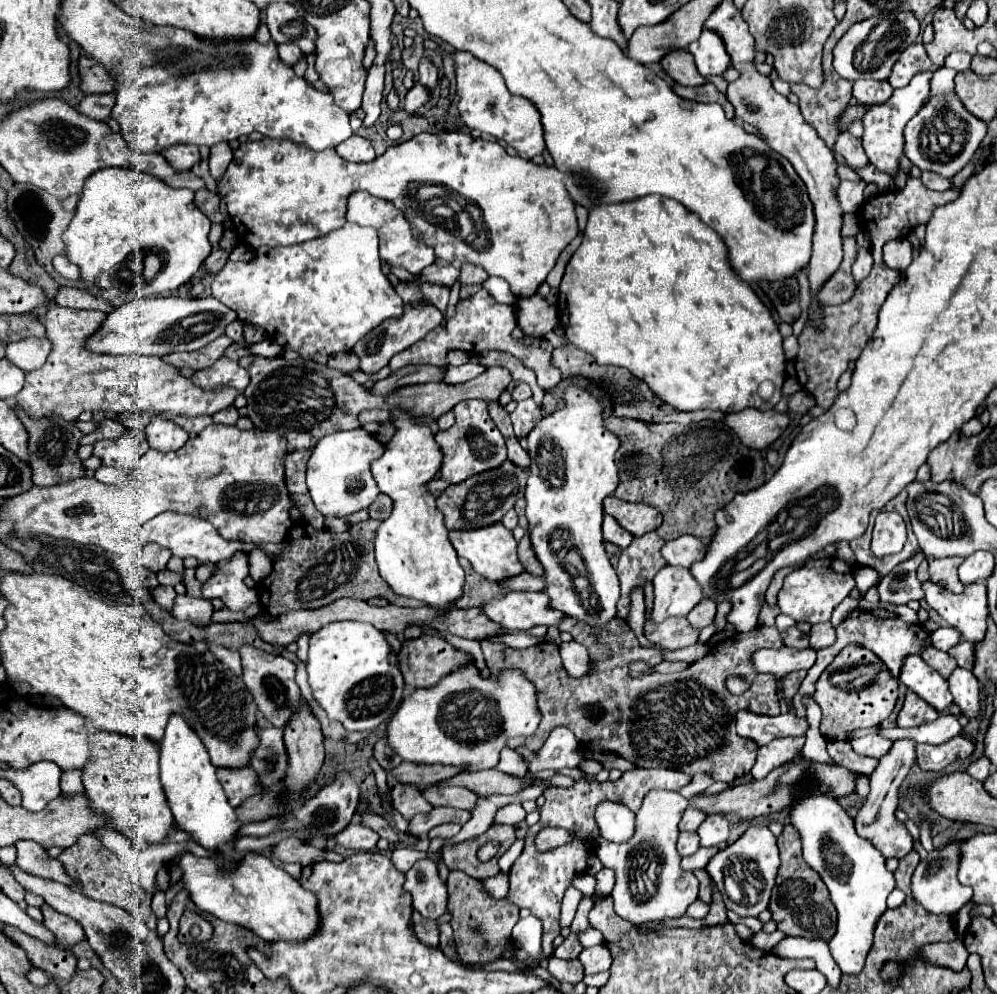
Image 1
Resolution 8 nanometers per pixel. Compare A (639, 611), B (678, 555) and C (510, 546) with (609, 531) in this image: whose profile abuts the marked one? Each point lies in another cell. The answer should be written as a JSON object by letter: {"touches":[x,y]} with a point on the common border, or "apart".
{"A":"apart","B":"apart","C":"apart"}

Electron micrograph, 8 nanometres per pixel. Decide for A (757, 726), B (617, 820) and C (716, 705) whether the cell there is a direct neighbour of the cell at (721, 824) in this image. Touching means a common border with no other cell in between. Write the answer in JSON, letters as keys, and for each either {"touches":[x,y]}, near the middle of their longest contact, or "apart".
{"A":"apart","B":"apart","C":"apart"}

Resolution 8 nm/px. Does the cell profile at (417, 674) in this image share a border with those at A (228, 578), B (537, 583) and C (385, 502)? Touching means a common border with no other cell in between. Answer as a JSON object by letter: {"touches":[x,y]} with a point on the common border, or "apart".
{"A":"apart","B":"apart","C":"apart"}

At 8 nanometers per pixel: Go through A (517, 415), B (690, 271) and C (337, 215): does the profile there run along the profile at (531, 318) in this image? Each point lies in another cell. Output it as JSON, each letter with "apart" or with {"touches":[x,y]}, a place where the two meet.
{"A":"apart","B":{"touches":[558,314]},"C":{"touches":[527,297]}}

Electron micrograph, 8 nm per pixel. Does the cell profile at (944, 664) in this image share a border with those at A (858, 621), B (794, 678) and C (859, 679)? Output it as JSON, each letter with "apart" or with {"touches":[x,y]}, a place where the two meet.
{"A":{"touches":[923,646]},"B":"apart","C":"apart"}

